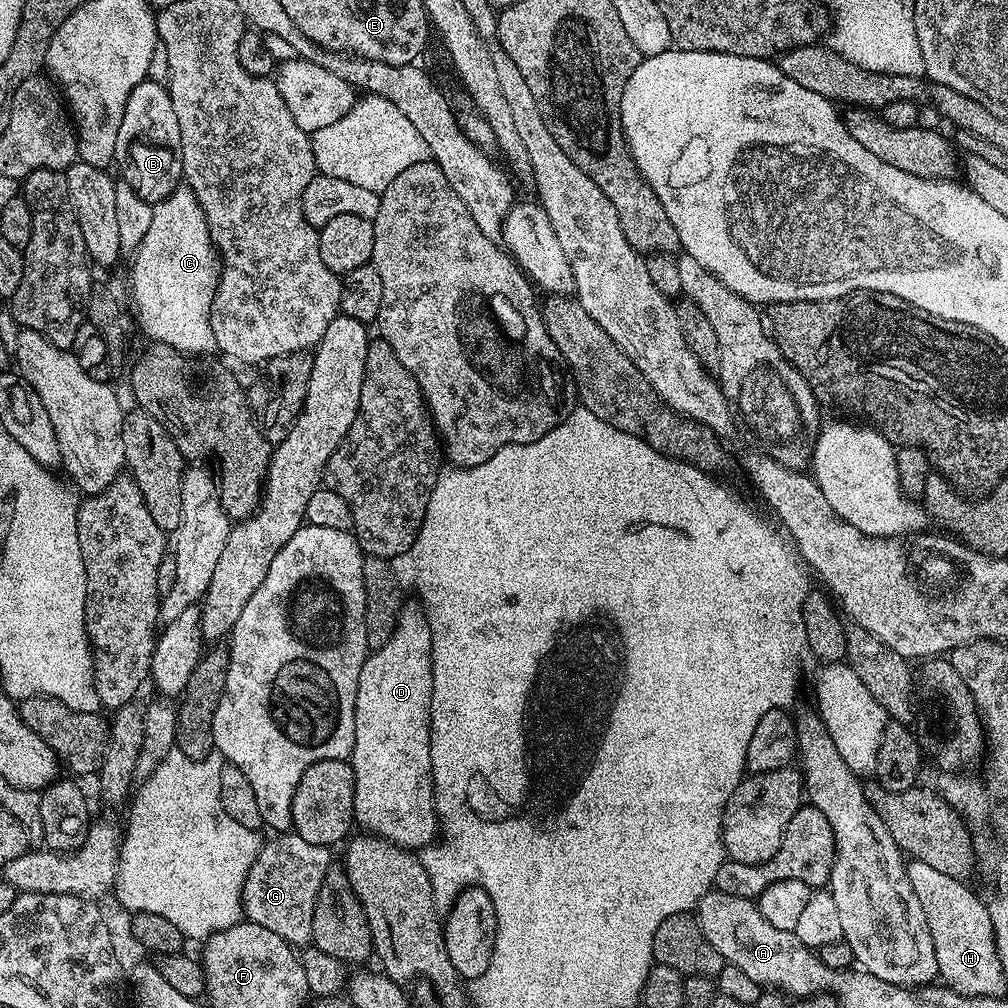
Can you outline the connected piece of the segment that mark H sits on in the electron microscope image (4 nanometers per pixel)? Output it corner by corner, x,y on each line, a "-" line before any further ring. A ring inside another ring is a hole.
912,860
908,864
910,886
922,902
930,938
934,938
934,954
938,958
939,979
952,991
963,996
1000,996
1003,993
1006,973
1002,970
994,926
990,922
987,903
979,900
963,879
942,874
926,862

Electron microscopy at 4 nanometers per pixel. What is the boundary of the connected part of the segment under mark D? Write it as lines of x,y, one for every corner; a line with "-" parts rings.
405,606
400,609
400,617
394,626
394,634
380,648
369,651
364,659
362,670
358,674
358,694
356,695
356,709
354,710
354,750
350,763
354,770
354,820
361,829
367,830
373,836
380,836
391,844
405,850
423,850
433,843
438,836
438,817
436,803
432,793
432,763
430,762
430,734
432,733
432,719
430,718
430,702
432,701
432,635
430,622
426,618
423,608
419,606

